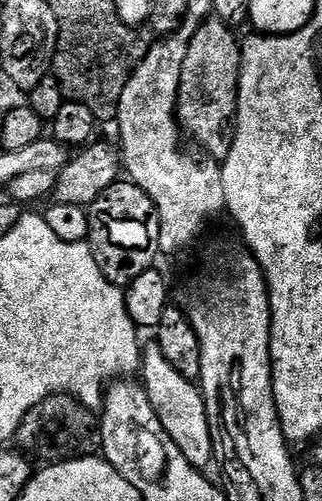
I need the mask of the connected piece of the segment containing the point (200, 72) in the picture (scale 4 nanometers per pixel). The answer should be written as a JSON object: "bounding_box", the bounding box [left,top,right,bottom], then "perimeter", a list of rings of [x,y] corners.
{"bounding_box":[176,16,242,161],"perimeter":[[[217,16],[202,22],[188,43],[178,88],[176,116],[186,129],[207,149],[213,160],[225,161],[234,142],[234,123],[238,115],[238,84],[242,70],[242,47],[235,30]]]}

